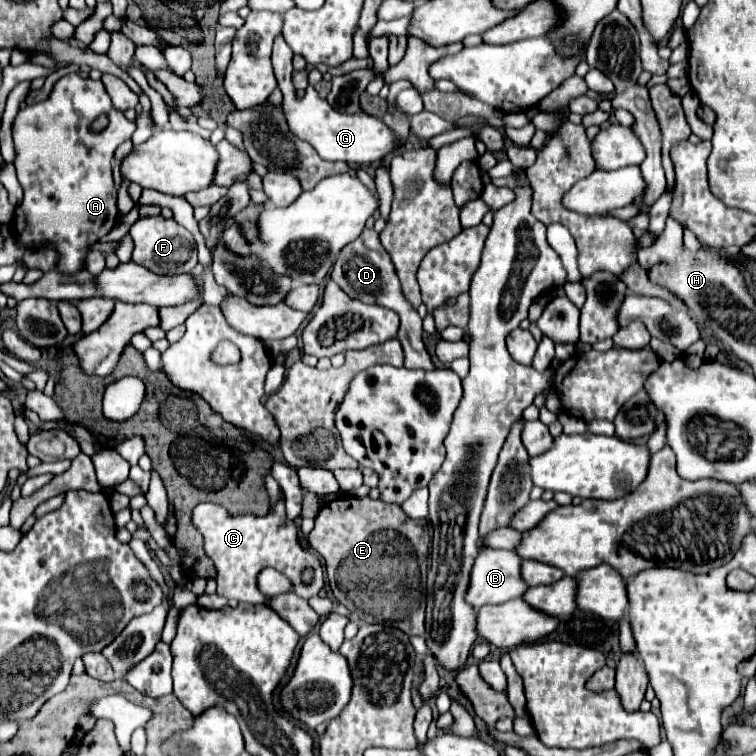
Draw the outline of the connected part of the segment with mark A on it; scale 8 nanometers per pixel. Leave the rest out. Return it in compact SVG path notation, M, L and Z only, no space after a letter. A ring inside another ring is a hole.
M74 72L60 78L46 100L20 110L12 124L12 138L16 150L14 166L18 182L24 188L24 200L18 206L18 212L14 212L10 226L14 238L26 248L38 248L50 242L60 252L60 262L56 266L60 272L72 274L82 270L82 260L90 246L96 244L100 236L106 236L118 220L112 160L114 150L132 136L134 128L134 122L126 120L120 110L114 110L110 96L106 94L100 80L92 80L90 77L84 79ZM100 114L108 114L110 124L100 134L90 134L90 124Z

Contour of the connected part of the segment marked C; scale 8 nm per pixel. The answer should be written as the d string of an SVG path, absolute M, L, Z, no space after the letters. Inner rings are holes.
M278 502L276 508L268 516L230 516L222 506L218 504L198 504L192 512L192 522L194 526L202 532L204 536L204 550L214 562L218 570L218 594L226 598L236 598L240 602L254 602L262 604L266 600L264 594L256 588L256 572L262 566L272 566L286 574L294 582L294 592L302 598L316 596L324 586L324 568L312 550L304 548L304 538L300 534L300 528L292 524L284 524L286 514L284 514L284 502ZM282 550L282 552L280 552ZM250 558L254 558L254 568ZM304 570L312 570L312 580L306 584L302 580Z

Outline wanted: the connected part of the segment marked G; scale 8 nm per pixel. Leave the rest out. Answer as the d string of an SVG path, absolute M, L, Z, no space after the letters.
M282 36L276 38L274 50L272 50L272 66L278 83L278 88L284 94L282 100L282 114L284 120L294 136L300 140L312 144L312 148L320 154L324 160L342 160L346 164L370 164L382 160L386 154L396 150L396 136L374 116L368 114L338 114L330 108L326 100L318 96L314 88L306 88L304 96L300 98L296 94L296 88L292 84L291 73L294 70L292 65L292 50L282 42Z

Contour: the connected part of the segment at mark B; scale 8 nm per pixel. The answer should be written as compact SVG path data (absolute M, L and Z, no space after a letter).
M490 548L480 550L470 572L470 584L464 600L478 610L484 604L502 604L512 598L520 598L528 590L528 586L520 578L520 562L522 558L518 558L518 554L510 550L490 550Z

